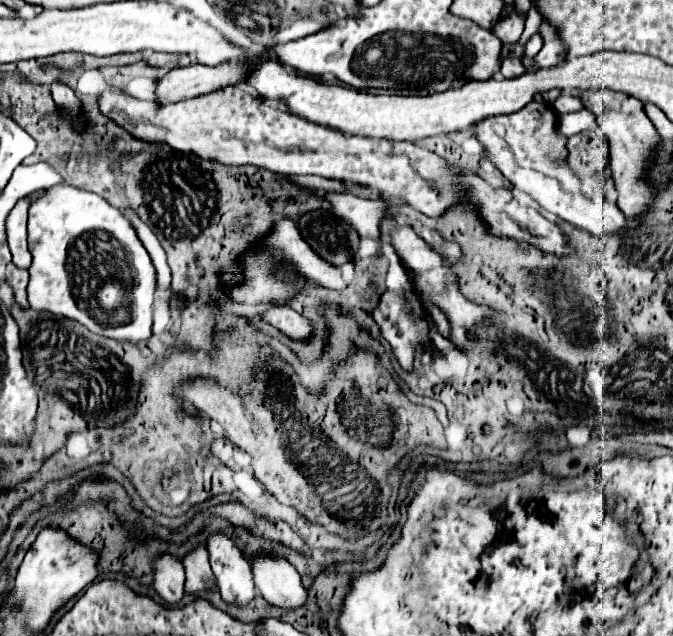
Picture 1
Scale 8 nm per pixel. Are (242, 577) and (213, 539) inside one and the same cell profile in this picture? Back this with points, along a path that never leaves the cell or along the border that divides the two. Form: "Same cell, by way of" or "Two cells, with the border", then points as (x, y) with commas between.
Same cell, by way of (227, 550)

